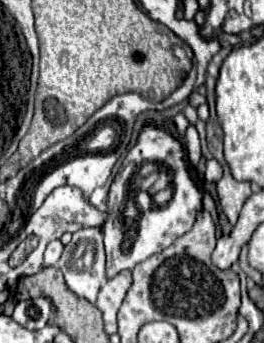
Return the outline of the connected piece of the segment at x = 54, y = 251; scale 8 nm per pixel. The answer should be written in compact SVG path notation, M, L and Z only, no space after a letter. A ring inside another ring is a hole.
M59 239L51 241L51 243L47 245L47 249L45 249L45 263L43 263L43 265L55 265L55 263L59 261L61 253L63 253L63 243L61 243Z

